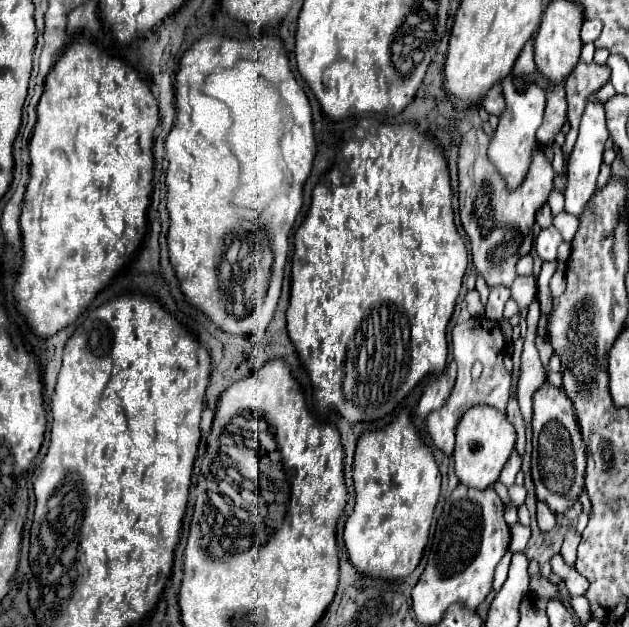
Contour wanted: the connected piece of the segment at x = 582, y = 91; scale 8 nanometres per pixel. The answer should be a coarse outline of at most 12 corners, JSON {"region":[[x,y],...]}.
{"region":[[578,63],[566,79],[570,131],[562,147],[576,143],[584,107],[610,79],[610,69]]}

